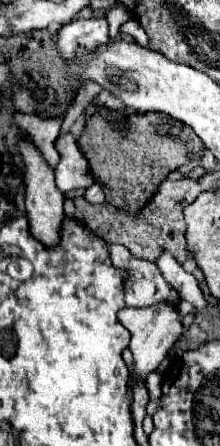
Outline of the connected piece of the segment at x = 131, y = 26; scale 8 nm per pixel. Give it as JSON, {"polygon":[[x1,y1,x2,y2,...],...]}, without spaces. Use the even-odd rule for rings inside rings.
{"polygon":[[129,19,127,23,123,23,121,25,121,33,127,33,127,35,131,35,139,45,143,45,143,47,147,47,149,45,149,39,147,39,147,33,143,31,143,27,141,27,141,23,139,21,135,21,135,19]]}

